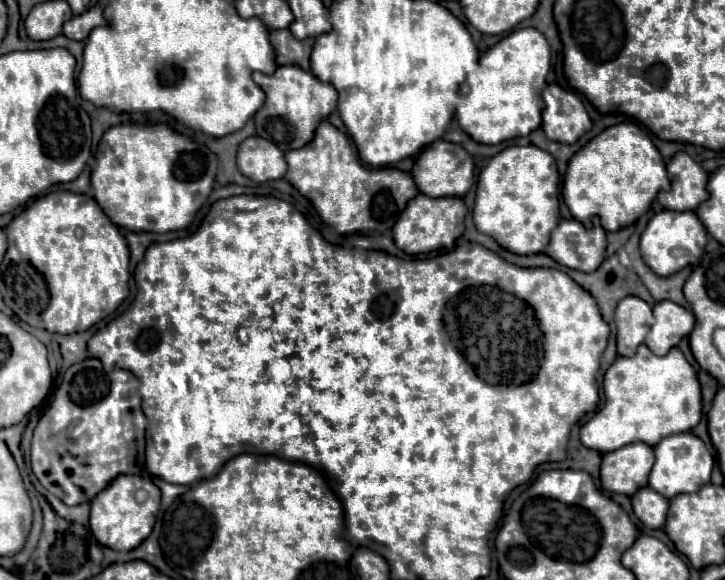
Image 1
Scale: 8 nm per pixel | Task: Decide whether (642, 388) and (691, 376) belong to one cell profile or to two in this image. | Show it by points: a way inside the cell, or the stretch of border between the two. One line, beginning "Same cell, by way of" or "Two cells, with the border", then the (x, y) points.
Same cell, by way of (663, 378)

